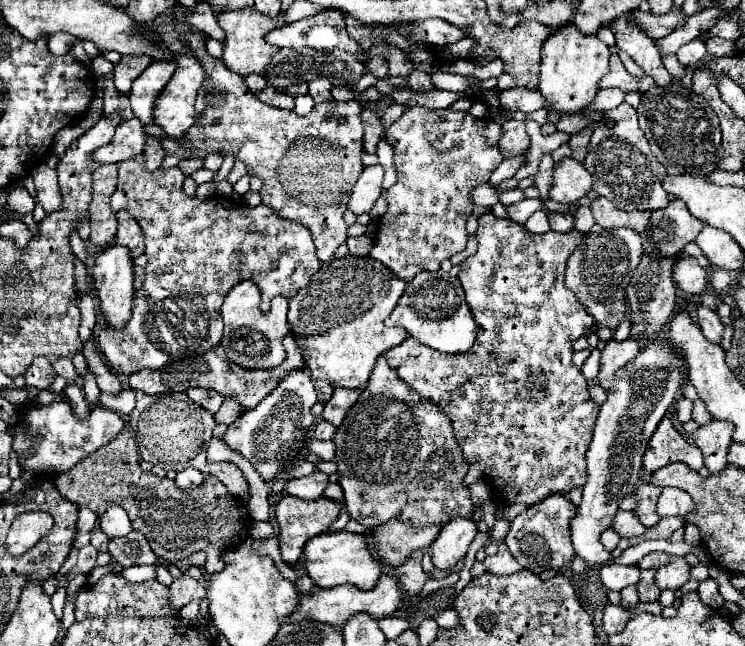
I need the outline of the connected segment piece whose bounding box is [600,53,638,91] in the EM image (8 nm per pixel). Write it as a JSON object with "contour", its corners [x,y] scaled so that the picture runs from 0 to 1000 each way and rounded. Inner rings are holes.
{"contour":[[[827,82],[819,85],[819,113],[811,116],[805,125],[805,138],[816,138],[816,135],[830,135],[835,141],[856,138],[856,122],[840,110],[840,104],[835,101]]]}

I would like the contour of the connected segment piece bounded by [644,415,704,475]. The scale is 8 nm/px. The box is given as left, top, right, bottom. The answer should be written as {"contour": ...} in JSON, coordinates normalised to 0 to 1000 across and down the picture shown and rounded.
{"contour":[[[894,642],[886,655],[883,664],[878,667],[872,689],[867,695],[867,707],[864,707],[864,729],[870,735],[875,735],[878,729],[883,729],[886,723],[902,717],[902,714],[915,714],[921,720],[926,720],[932,729],[937,729],[945,717],[942,701],[934,689],[923,686],[902,658],[899,646]]]}

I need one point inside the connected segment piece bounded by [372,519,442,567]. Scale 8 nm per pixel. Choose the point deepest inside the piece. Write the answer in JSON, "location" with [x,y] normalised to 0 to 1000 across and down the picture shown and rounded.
{"location":[533,837]}

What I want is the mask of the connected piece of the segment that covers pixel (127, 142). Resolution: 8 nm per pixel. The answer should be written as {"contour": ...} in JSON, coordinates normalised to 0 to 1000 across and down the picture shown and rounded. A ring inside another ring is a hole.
{"contour":[[[177,181],[156,197],[153,215],[142,228],[132,228],[126,237],[129,252],[161,252],[180,240],[188,240],[196,224],[196,203],[185,181]]]}

